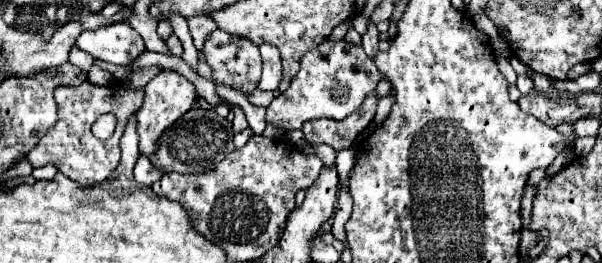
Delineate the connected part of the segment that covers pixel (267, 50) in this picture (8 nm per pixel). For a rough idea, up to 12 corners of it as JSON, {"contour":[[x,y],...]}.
{"contour":[[262,43],[258,89],[276,91],[282,77],[280,55]]}

